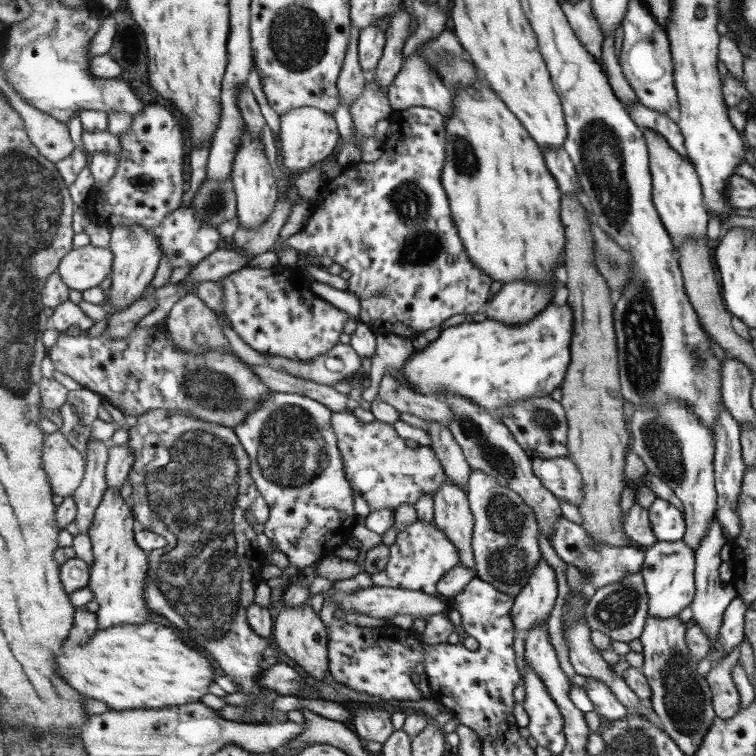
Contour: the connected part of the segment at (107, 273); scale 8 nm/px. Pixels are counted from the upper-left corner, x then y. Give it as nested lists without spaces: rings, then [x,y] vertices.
[[[88,244],[64,256],[57,271],[71,290],[83,293],[113,276],[114,258],[109,247],[105,249]]]

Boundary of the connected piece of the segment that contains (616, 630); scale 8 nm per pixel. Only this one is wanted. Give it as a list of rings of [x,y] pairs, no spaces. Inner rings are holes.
[[[630,572],[629,576],[591,594],[585,614],[592,631],[607,633],[613,641],[629,643],[641,639],[649,616],[648,610],[649,593],[644,576],[641,572]]]

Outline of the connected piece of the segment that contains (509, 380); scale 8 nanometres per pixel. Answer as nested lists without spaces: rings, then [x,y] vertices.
[[[566,301],[565,305],[551,303],[537,318],[525,324],[506,324],[502,320],[489,318],[480,322],[465,320],[447,327],[424,349],[415,351],[403,366],[402,372],[417,393],[462,396],[483,408],[500,412],[520,400],[549,396],[555,388],[561,388],[572,363],[574,316],[573,309]]]

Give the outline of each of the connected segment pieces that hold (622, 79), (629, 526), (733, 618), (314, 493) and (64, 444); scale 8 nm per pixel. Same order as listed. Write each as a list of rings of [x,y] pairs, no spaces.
[[[613,34],[607,36],[602,50],[602,59],[606,68],[608,68],[608,75],[612,83],[612,87],[616,91],[616,95],[622,99],[624,104],[637,104],[638,96],[633,87],[630,86],[629,81],[624,75],[622,64],[615,54],[615,38]]]
[[[636,496],[629,514],[625,516],[624,531],[632,545],[642,549],[653,546],[659,541],[650,519],[650,510],[638,505],[638,496]]]
[[[733,597],[725,607],[721,618],[721,627],[717,642],[721,644],[726,655],[733,652],[733,648],[739,648],[744,637],[744,612],[746,604],[741,597]]]
[[[273,391],[253,412],[247,420],[233,430],[238,434],[241,444],[251,459],[251,474],[256,487],[263,493],[271,509],[269,520],[264,524],[264,534],[275,541],[289,562],[301,572],[314,568],[316,560],[323,559],[323,554],[335,550],[335,544],[341,546],[351,538],[355,526],[355,507],[353,506],[352,482],[346,475],[344,454],[339,446],[338,436],[332,426],[334,412],[323,404],[297,393]]]
[[[59,431],[45,436],[44,467],[55,494],[63,498],[73,497],[86,475],[81,452]]]

